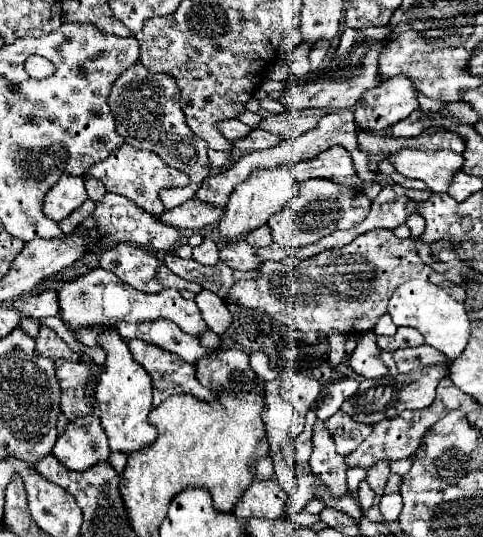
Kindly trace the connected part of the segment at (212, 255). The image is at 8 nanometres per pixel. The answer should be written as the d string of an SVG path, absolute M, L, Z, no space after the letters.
M205 238L201 246L193 248L193 258L199 262L199 264L215 264L219 260L219 250L217 250L217 244L213 238Z

